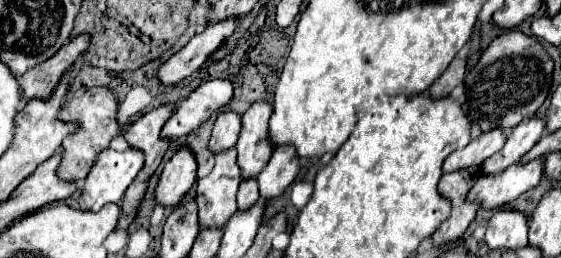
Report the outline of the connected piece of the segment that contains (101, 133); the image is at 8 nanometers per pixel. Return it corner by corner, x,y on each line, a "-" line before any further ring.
107,86
87,88
83,94
77,96
75,92
71,96
71,100
63,106
63,112
59,116
63,116
63,120
79,120
81,128
75,134
67,136
67,140
63,140
63,164
59,166
59,176
63,176
65,180
75,180
75,182
85,180
97,156
103,150
107,150
111,140
125,130
125,124
117,120
117,110
119,110
119,100
113,94
113,90

